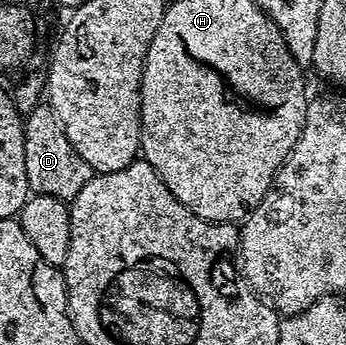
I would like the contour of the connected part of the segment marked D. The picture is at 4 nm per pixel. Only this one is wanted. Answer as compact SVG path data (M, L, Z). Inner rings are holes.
M41 102L23 117L24 149L26 150L26 178L29 189L37 196L53 196L71 202L80 193L82 186L90 182L94 175L92 167L70 146L66 130L62 130L59 118L51 104Z

